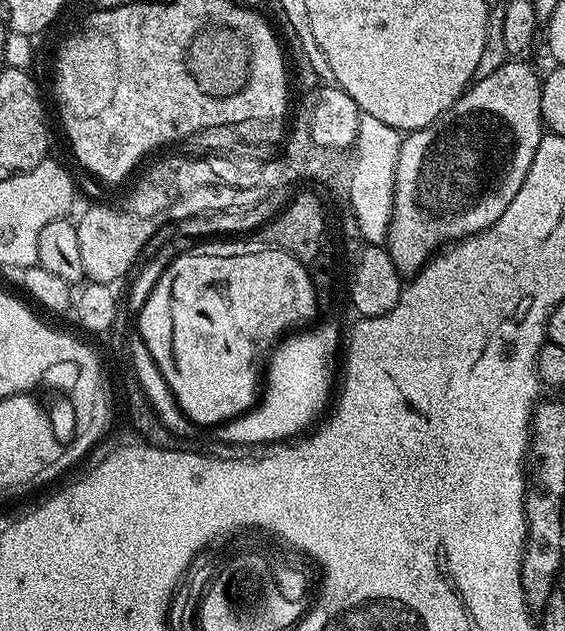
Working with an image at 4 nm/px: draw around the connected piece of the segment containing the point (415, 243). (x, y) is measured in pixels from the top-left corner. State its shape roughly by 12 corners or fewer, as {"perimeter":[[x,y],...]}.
{"perimeter":[[507,59],[401,139],[388,253],[495,226],[546,132]]}

